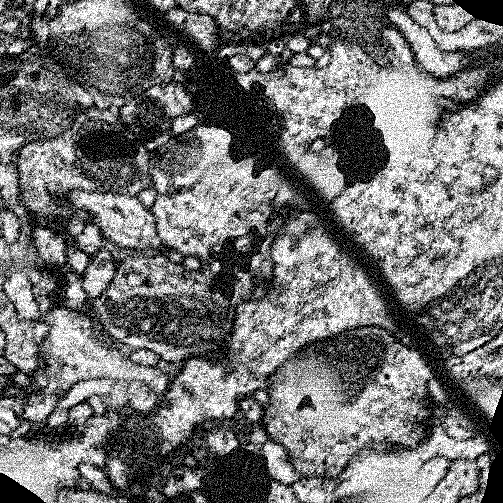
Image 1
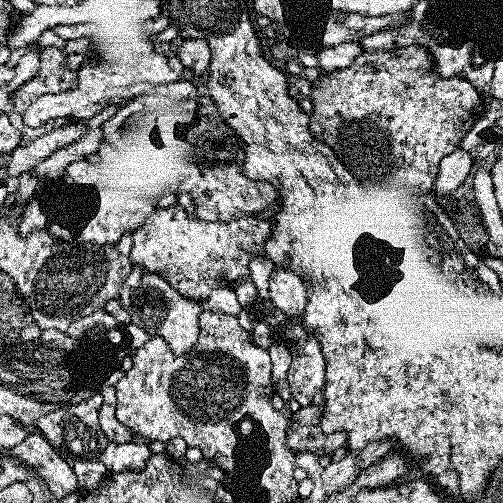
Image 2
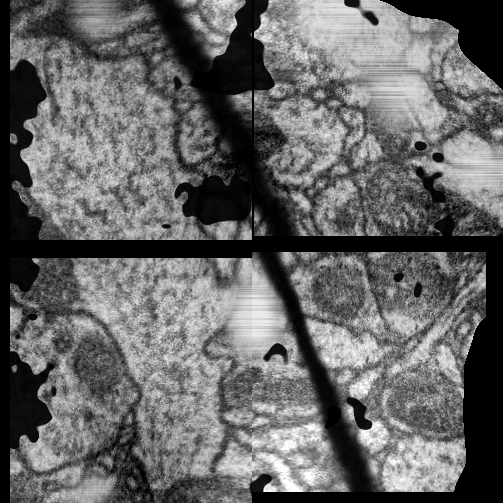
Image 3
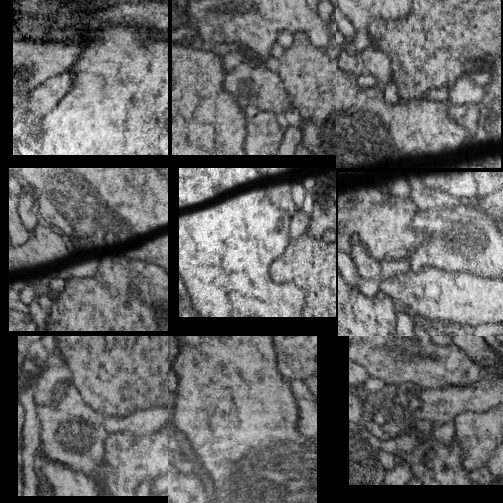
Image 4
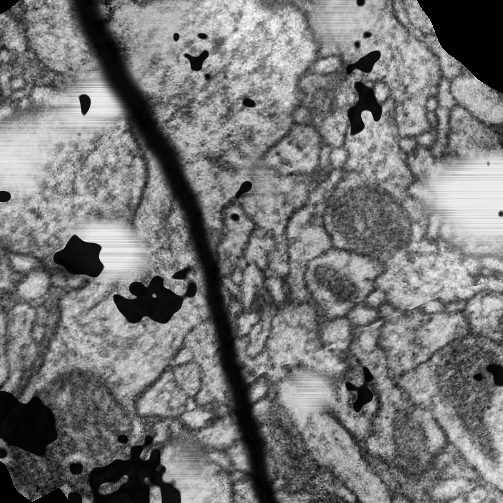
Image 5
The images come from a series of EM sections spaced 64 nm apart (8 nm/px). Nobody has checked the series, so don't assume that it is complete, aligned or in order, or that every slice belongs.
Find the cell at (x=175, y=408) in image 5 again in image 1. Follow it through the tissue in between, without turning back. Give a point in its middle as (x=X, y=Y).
(x=142, y=401)

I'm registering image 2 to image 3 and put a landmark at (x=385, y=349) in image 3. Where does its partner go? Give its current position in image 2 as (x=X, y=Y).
(x=4, y=231)

